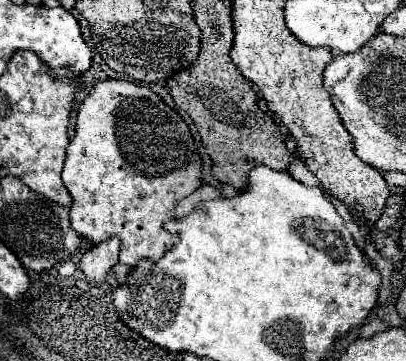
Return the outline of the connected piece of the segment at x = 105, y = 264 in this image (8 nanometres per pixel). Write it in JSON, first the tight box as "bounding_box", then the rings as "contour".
{"bounding_box":[80,237,120,283],"contour":[[[110,237],[106,241],[94,245],[90,251],[86,251],[82,255],[80,267],[88,277],[92,277],[92,281],[104,283],[112,265],[118,263],[118,255],[120,255],[120,239]]]}

